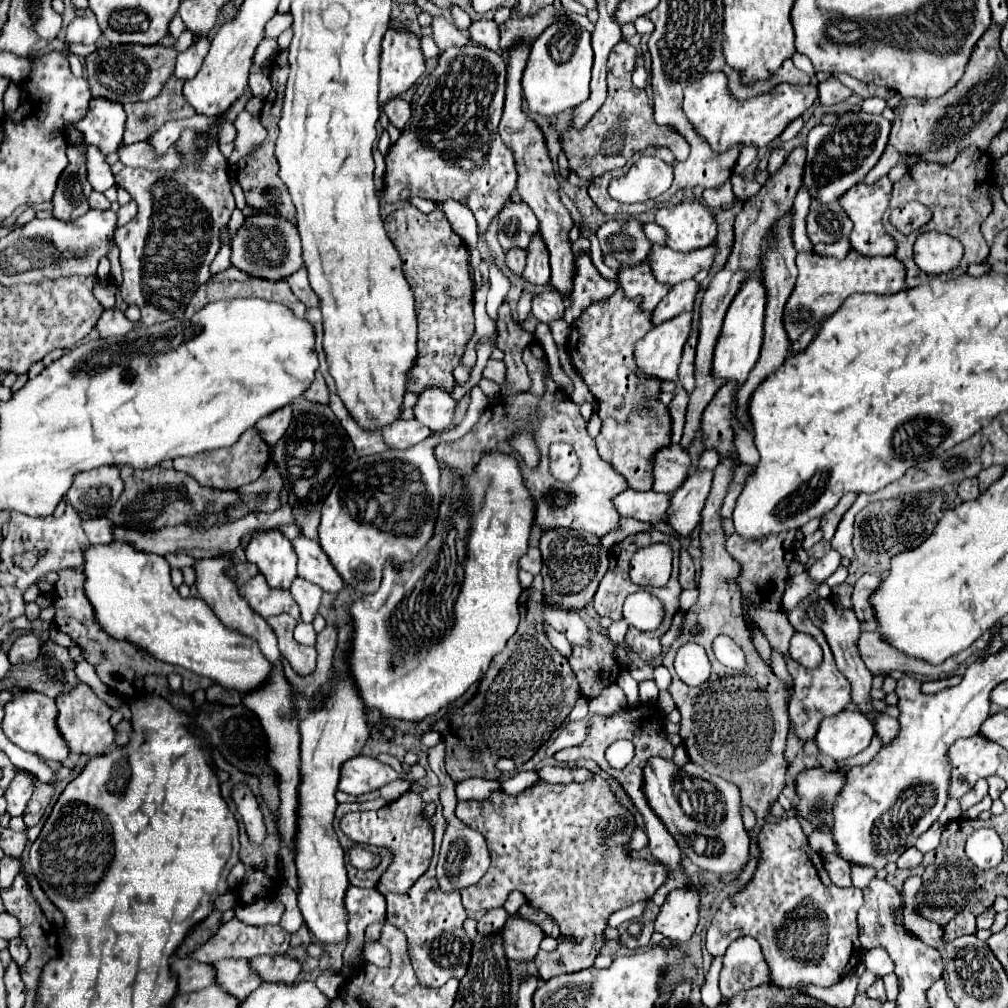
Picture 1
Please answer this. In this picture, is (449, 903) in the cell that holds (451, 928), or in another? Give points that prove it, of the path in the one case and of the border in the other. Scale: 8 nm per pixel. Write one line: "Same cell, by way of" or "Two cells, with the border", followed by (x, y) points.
Same cell, by way of (452, 917)

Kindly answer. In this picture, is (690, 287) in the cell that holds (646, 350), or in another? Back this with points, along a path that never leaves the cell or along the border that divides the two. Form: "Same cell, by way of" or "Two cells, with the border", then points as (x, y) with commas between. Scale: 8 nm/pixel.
Two cells, with the border (653, 327), (659, 326), (684, 312), (692, 312)

